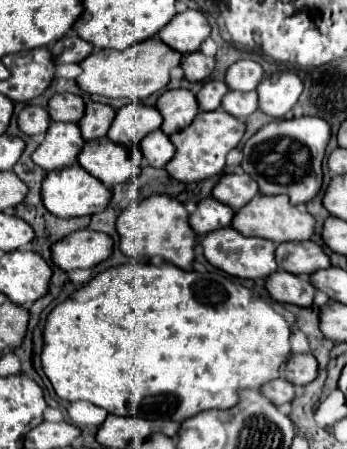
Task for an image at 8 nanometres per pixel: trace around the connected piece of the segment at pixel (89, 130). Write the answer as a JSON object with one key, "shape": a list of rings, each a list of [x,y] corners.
{"shape":[[[90,101],[90,103],[86,103],[84,117],[78,123],[78,127],[82,131],[82,137],[86,141],[90,141],[90,139],[106,137],[112,121],[114,121],[114,109],[110,105]]]}

